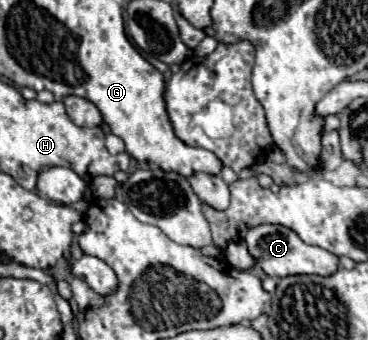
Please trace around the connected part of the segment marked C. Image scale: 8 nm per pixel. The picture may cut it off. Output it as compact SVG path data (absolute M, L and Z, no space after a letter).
M260 224L252 228L246 234L246 244L250 254L256 258L258 266L268 274L268 276L292 276L292 274L320 274L328 276L338 268L338 256L318 248L304 244L296 232L284 226L274 226L274 224Z

